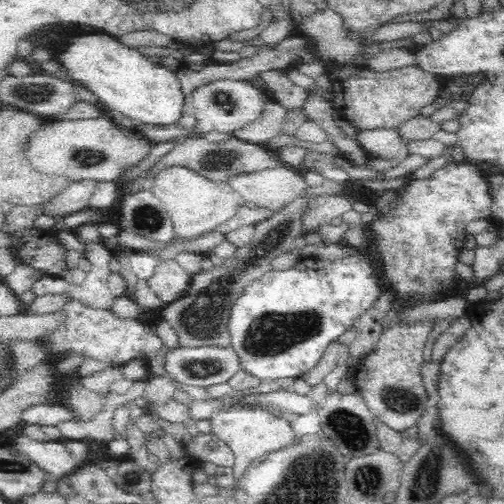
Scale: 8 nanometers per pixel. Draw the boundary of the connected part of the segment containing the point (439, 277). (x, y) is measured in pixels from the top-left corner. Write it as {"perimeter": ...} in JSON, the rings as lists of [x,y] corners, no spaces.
{"perimeter":[[[473,161],[448,162],[435,170],[424,180],[412,178],[410,183],[399,191],[399,205],[389,213],[371,221],[374,230],[372,244],[375,244],[377,257],[381,262],[385,281],[388,286],[398,290],[399,298],[409,299],[409,307],[418,303],[439,301],[452,288],[457,274],[454,268],[459,251],[465,246],[466,226],[478,218],[492,214],[493,196],[489,187],[488,174]]]}

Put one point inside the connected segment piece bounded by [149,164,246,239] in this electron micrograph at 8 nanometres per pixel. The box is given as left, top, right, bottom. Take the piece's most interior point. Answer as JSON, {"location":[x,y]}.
{"location":[197,205]}

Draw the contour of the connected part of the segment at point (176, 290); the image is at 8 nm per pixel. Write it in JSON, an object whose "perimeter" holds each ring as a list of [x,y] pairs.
{"perimeter":[[[175,258],[160,260],[155,269],[147,283],[164,303],[168,305],[185,296],[193,275],[184,270]]]}

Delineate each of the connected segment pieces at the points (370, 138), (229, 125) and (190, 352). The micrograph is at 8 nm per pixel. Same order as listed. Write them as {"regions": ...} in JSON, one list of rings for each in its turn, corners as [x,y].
{"regions":[[[[362,128],[356,139],[370,157],[389,159],[392,152],[401,150],[400,137],[394,129]]],[[[220,78],[192,88],[190,94],[192,94],[192,109],[197,118],[196,128],[203,132],[217,130],[232,133],[236,128],[242,128],[245,124],[256,120],[258,115],[267,110],[264,103],[267,94],[253,86],[250,80]]],[[[231,344],[180,347],[168,352],[165,368],[172,371],[180,384],[214,386],[227,382],[242,367],[240,356]]]]}

